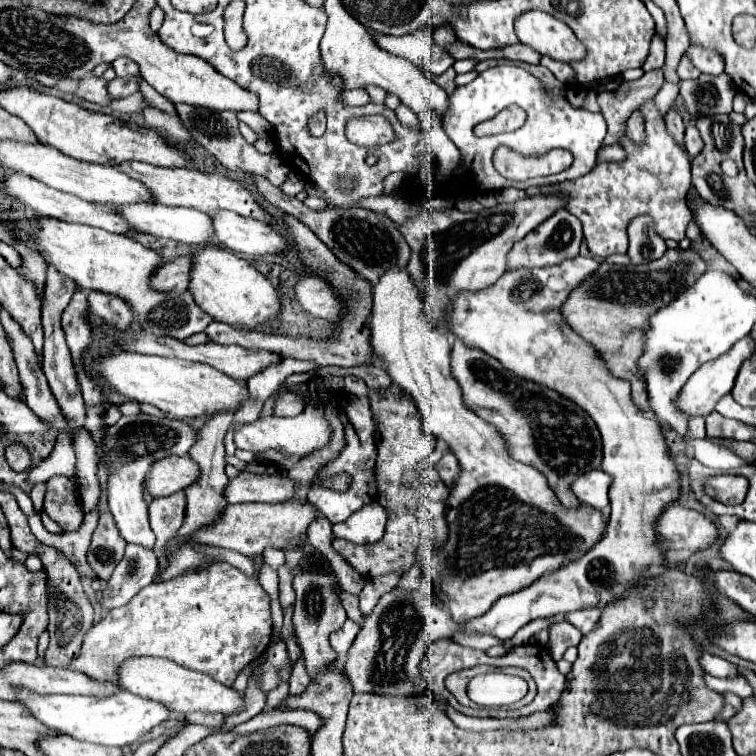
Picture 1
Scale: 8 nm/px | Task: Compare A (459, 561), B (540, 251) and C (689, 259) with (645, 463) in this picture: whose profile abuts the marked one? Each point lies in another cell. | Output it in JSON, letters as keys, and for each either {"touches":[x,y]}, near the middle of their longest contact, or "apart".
{"A":{"touches":[512,593]},"B":{"touches":[543,266]},"C":{"touches":[616,376]}}

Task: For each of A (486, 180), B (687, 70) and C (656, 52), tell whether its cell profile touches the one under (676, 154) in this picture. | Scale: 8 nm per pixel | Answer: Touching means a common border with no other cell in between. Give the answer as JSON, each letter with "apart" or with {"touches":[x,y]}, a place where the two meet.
{"A":{"touches":[552,184]},"B":"apart","C":"apart"}

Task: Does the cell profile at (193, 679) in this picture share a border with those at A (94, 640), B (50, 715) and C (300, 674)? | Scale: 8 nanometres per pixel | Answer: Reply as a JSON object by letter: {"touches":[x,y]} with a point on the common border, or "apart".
{"A":{"touches":[175,663]},"B":{"touches":[147,697]},"C":"apart"}

